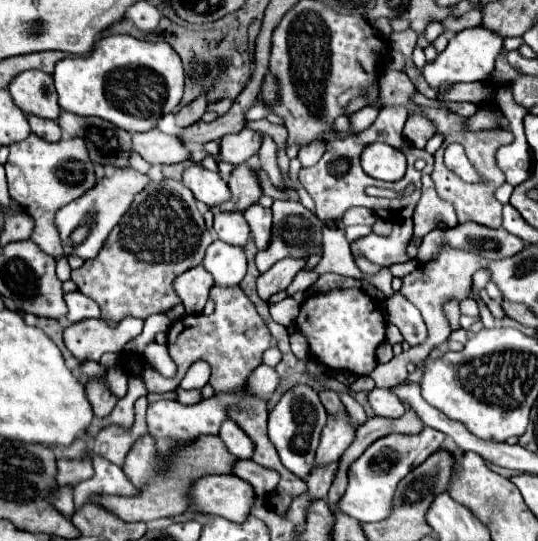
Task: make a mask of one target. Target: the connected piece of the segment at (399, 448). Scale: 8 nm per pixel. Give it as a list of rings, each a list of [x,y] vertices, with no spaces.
[[[423,428],[421,434],[387,434],[373,442],[349,468],[349,484],[343,498],[337,502],[337,510],[343,514],[365,522],[379,522],[393,512],[393,494],[397,484],[411,472],[413,466],[419,466],[427,460],[437,448],[441,448],[445,434],[433,428]]]

